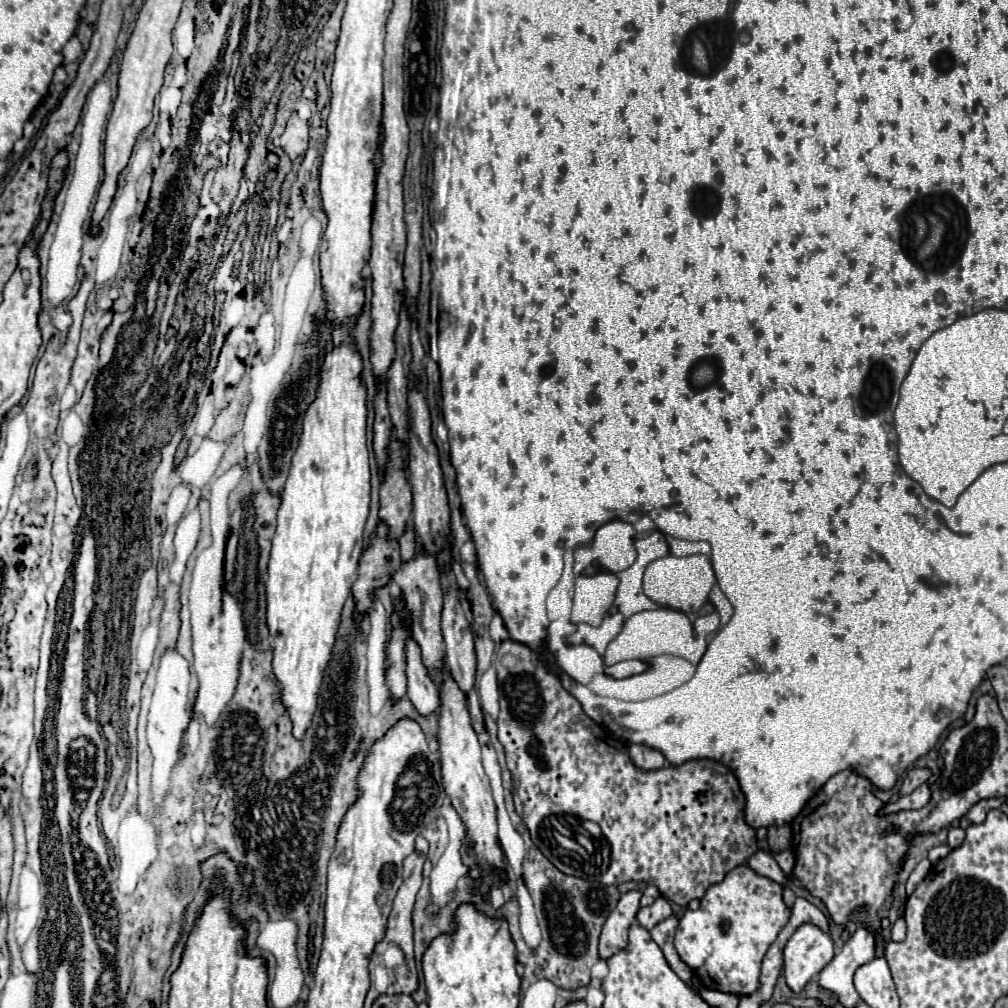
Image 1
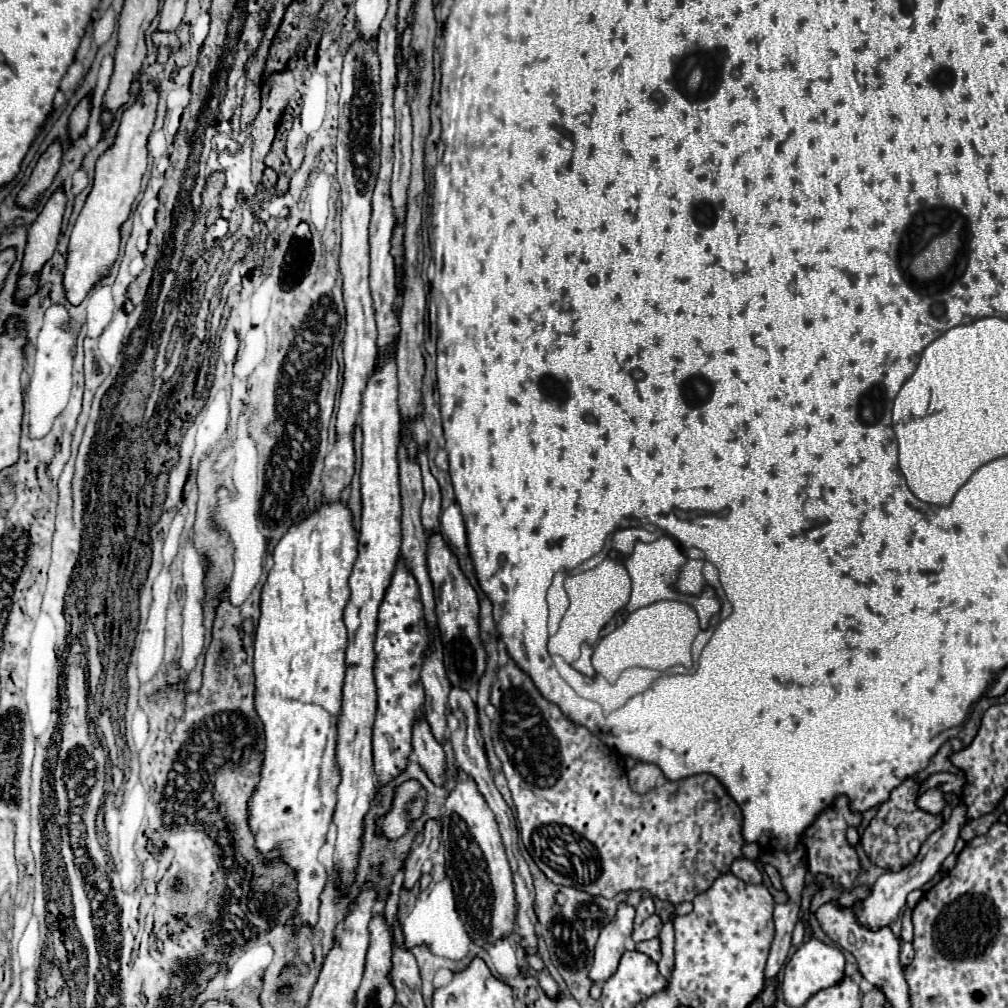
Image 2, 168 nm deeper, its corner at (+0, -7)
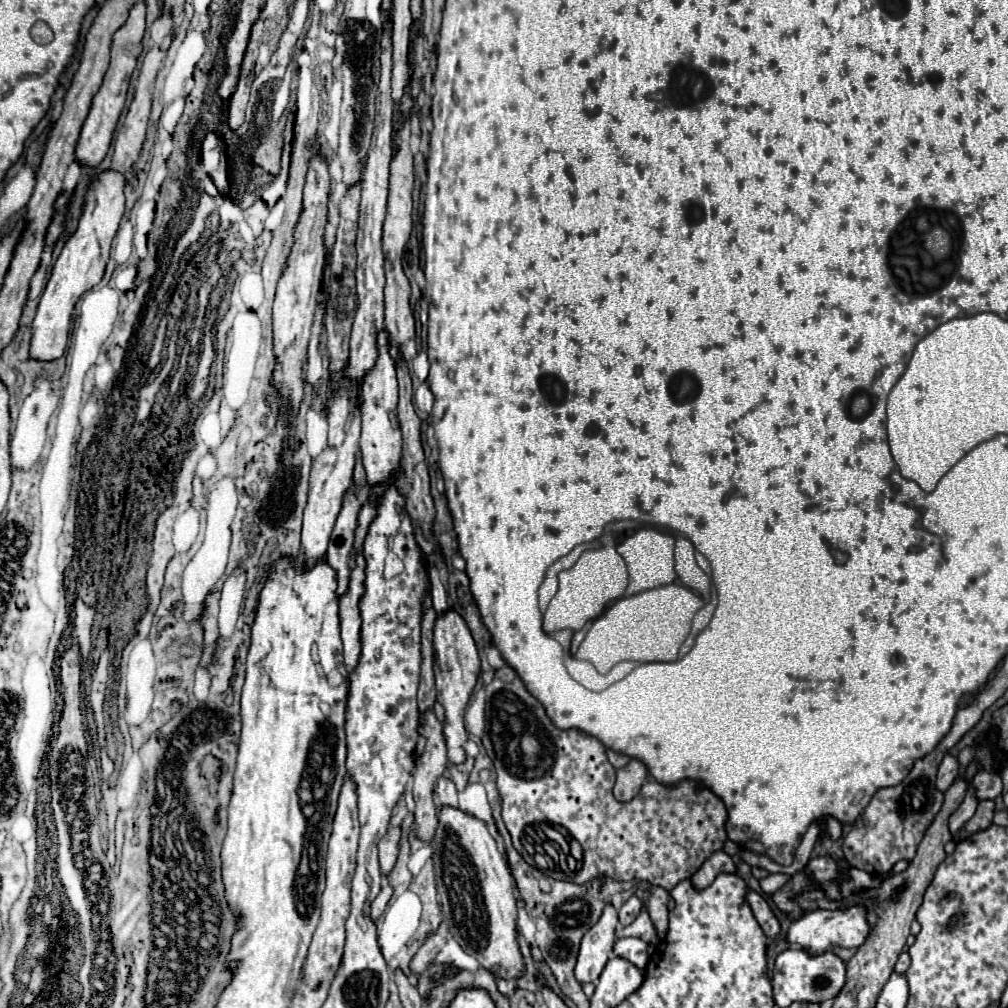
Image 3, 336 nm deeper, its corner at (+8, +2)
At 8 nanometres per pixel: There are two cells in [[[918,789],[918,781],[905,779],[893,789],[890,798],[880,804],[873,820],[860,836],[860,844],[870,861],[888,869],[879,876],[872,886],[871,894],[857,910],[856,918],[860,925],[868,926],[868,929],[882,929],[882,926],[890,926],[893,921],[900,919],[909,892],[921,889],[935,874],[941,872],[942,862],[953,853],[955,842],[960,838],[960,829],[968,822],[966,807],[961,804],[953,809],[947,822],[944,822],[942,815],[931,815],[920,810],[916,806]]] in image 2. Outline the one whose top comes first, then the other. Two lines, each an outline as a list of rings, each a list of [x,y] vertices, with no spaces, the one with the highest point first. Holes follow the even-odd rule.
[[[905,779],[900,786],[893,789],[890,798],[884,804],[880,804],[873,820],[864,829],[863,835],[860,836],[860,844],[873,864],[893,871],[910,865],[911,861],[918,857],[920,847],[927,837],[943,825],[942,815],[931,815],[916,806],[918,789],[918,781]]]
[[[959,804],[953,809],[953,813],[947,822],[944,822],[935,833],[930,834],[923,845],[920,847],[918,857],[911,861],[910,865],[903,866],[902,869],[893,871],[888,869],[883,875],[879,876],[877,882],[873,884],[873,889],[868,898],[863,900],[860,909],[857,910],[856,918],[860,925],[868,926],[868,929],[882,929],[882,926],[890,926],[890,924],[900,919],[900,915],[905,905],[905,900],[912,890],[921,889],[926,882],[932,880],[935,874],[940,873],[942,862],[953,853],[955,842],[960,838],[960,829],[966,825],[968,818],[966,816],[966,807]]]

